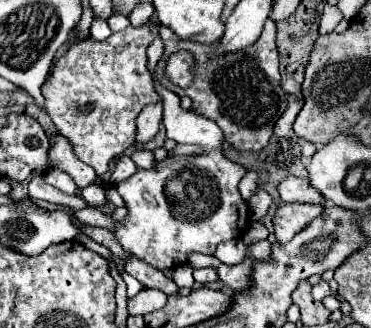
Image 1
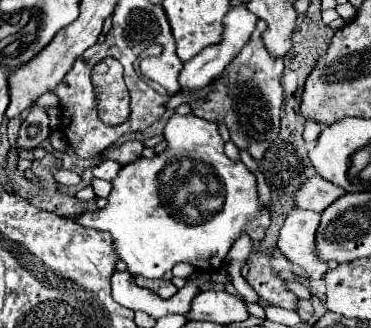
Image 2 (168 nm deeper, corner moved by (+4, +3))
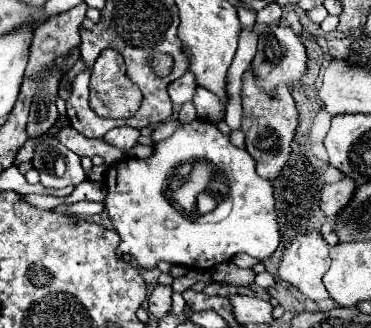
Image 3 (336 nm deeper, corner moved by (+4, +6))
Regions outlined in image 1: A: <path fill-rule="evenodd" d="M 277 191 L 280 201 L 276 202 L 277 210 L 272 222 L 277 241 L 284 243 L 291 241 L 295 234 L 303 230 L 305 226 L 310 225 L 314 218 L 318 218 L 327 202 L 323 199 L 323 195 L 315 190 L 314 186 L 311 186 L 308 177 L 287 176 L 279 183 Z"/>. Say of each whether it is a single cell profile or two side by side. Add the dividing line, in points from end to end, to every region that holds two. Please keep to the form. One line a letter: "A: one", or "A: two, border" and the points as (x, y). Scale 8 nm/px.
A: two, border (280, 201), (301, 201), (324, 205)

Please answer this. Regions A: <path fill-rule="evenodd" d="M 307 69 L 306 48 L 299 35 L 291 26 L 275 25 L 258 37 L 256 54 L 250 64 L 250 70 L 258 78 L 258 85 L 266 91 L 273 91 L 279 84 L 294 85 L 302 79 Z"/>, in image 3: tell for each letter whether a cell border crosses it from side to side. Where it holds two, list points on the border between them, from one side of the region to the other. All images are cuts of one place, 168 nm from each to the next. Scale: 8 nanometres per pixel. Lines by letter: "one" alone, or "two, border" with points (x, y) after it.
A: one

